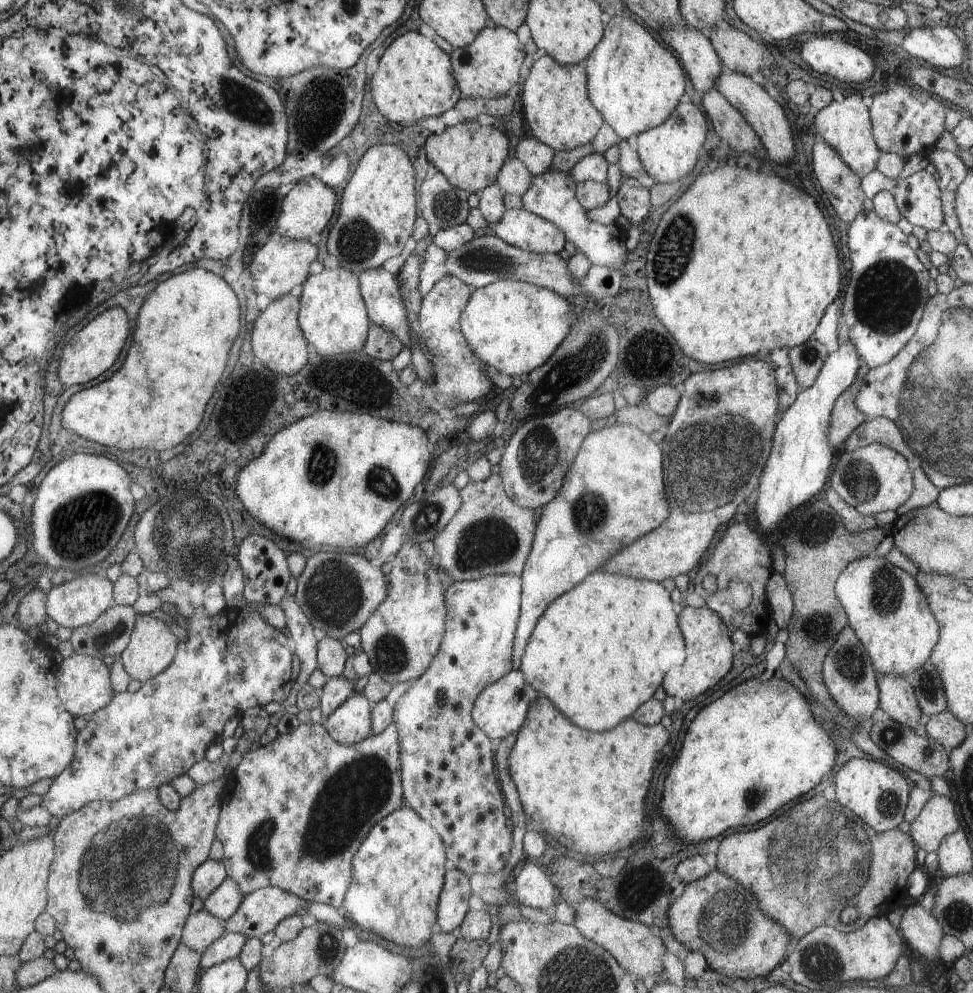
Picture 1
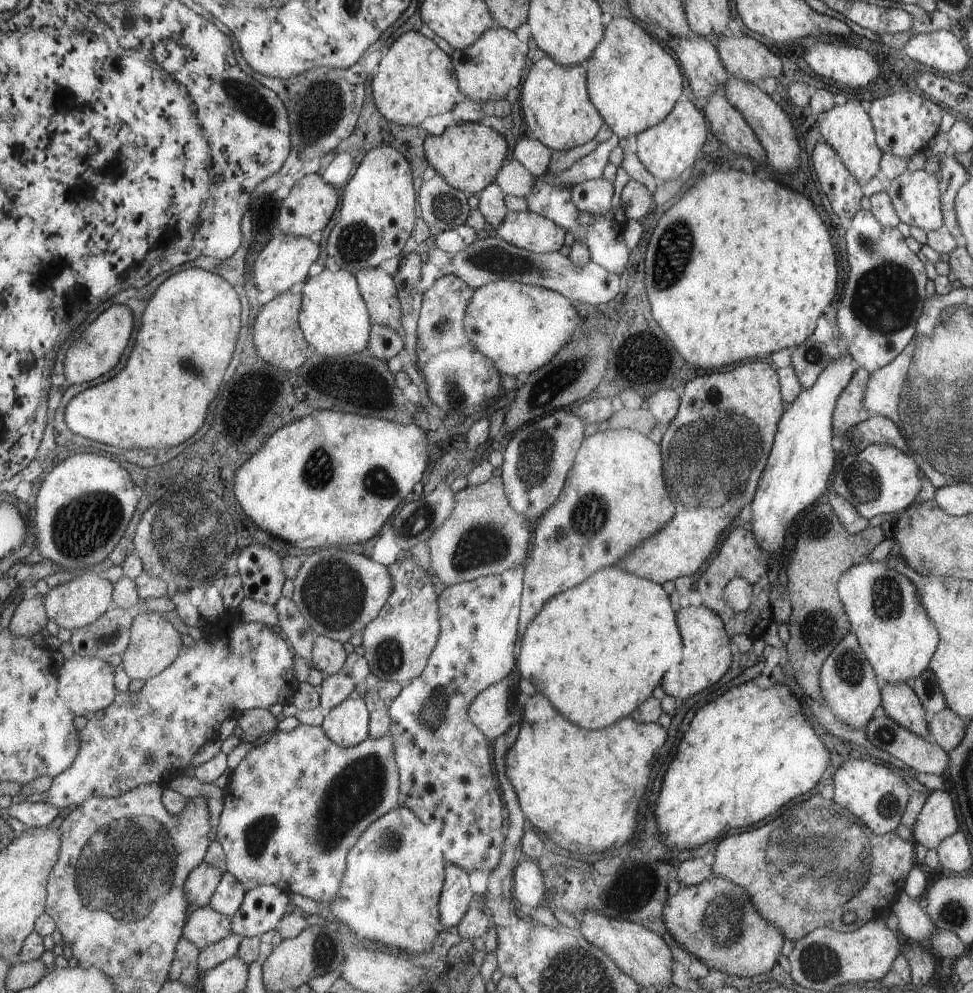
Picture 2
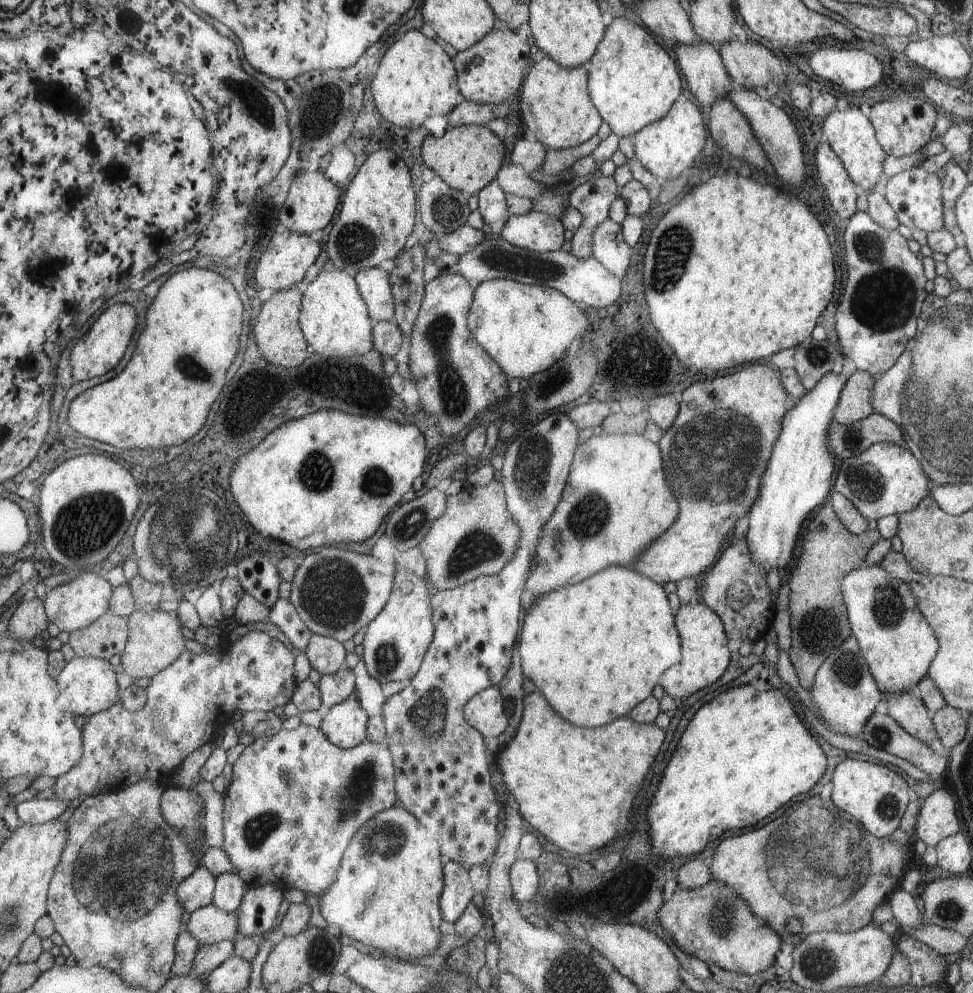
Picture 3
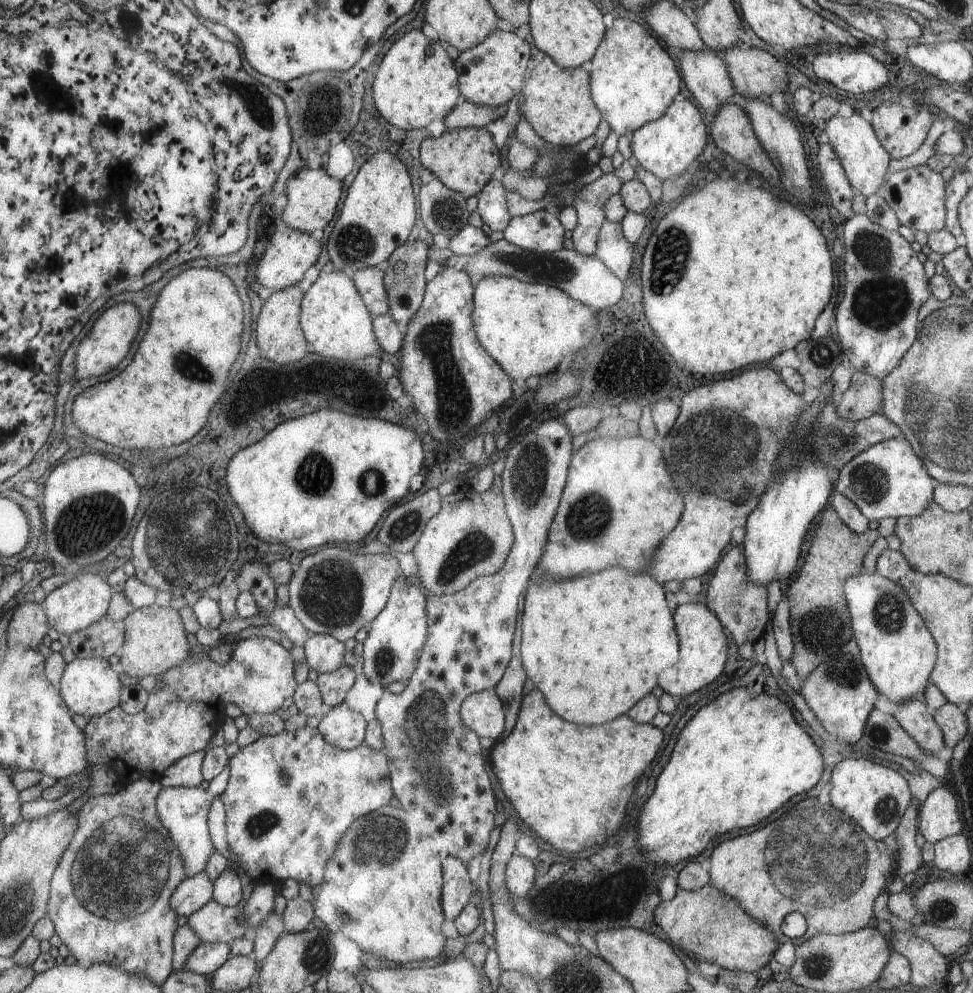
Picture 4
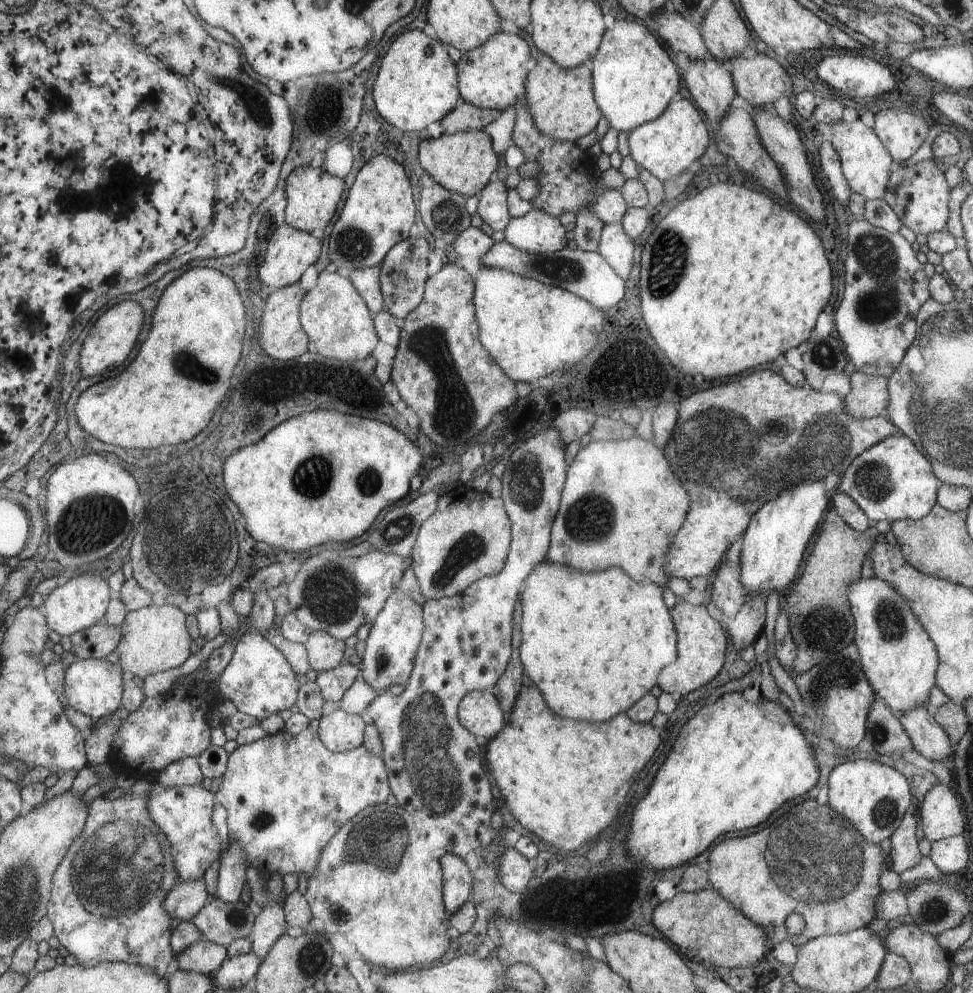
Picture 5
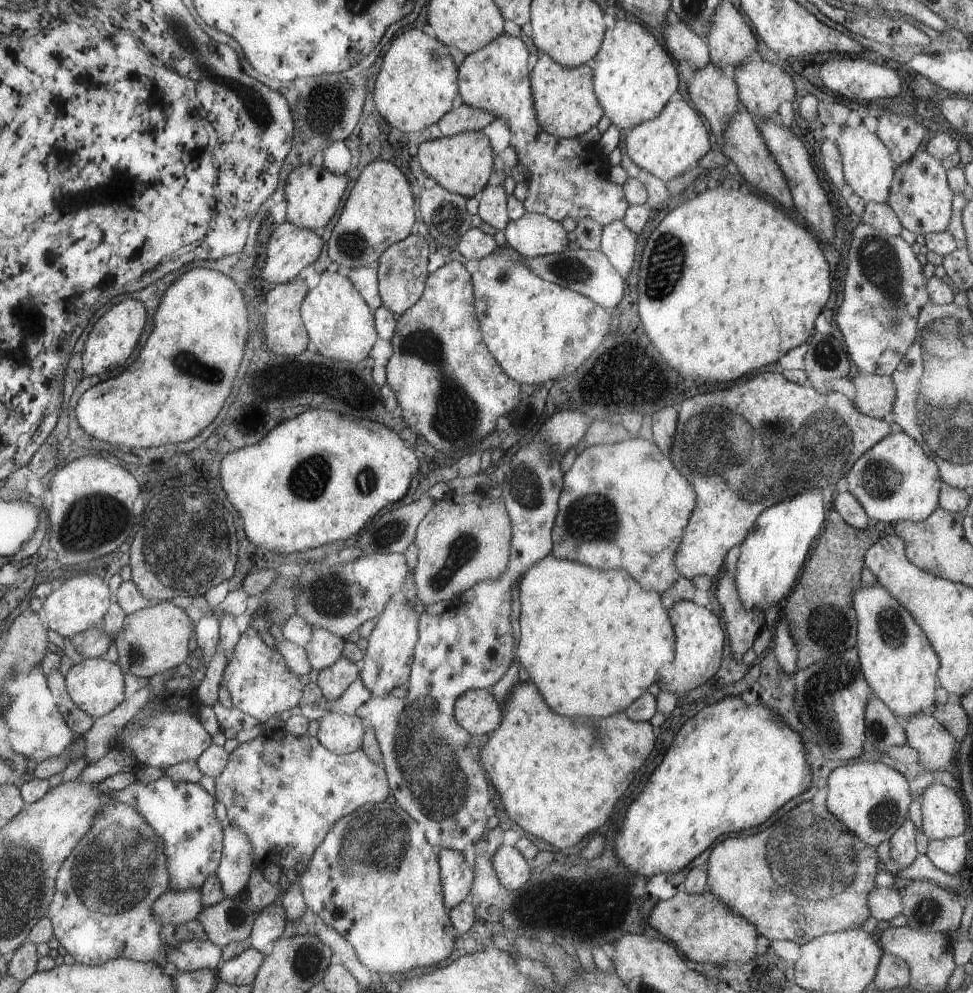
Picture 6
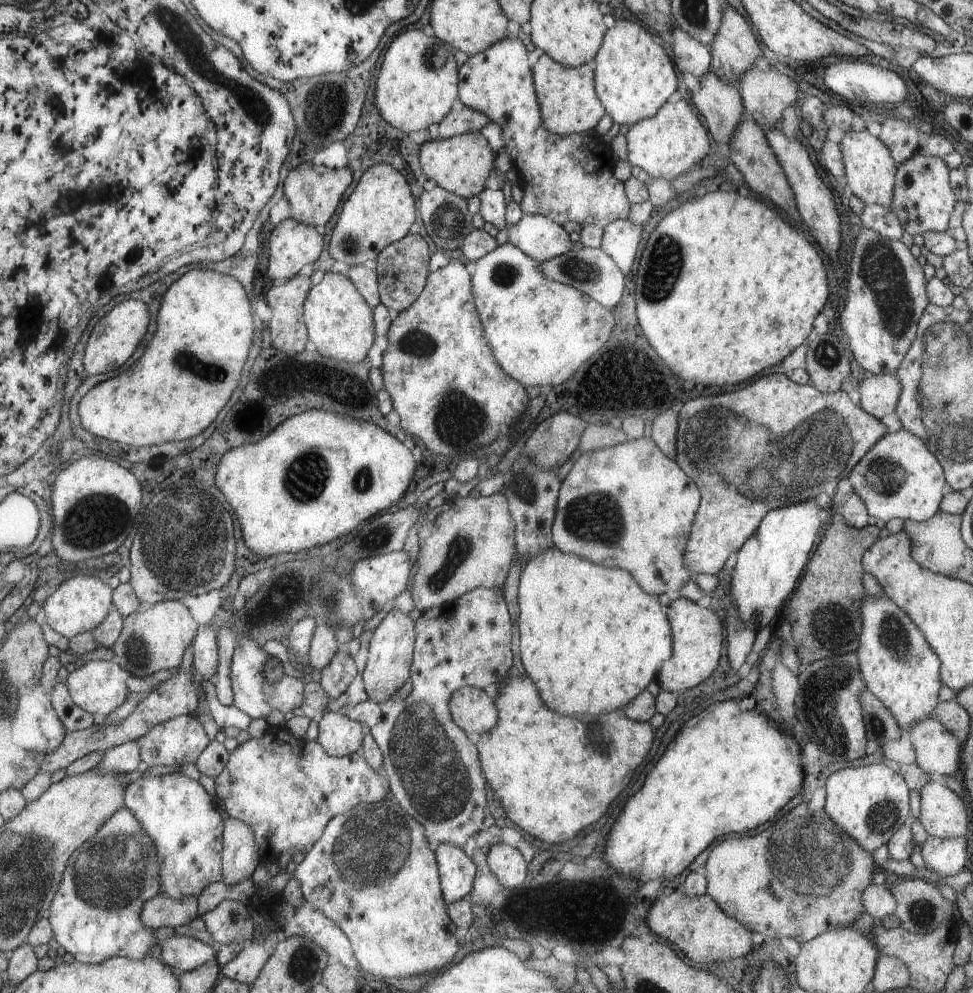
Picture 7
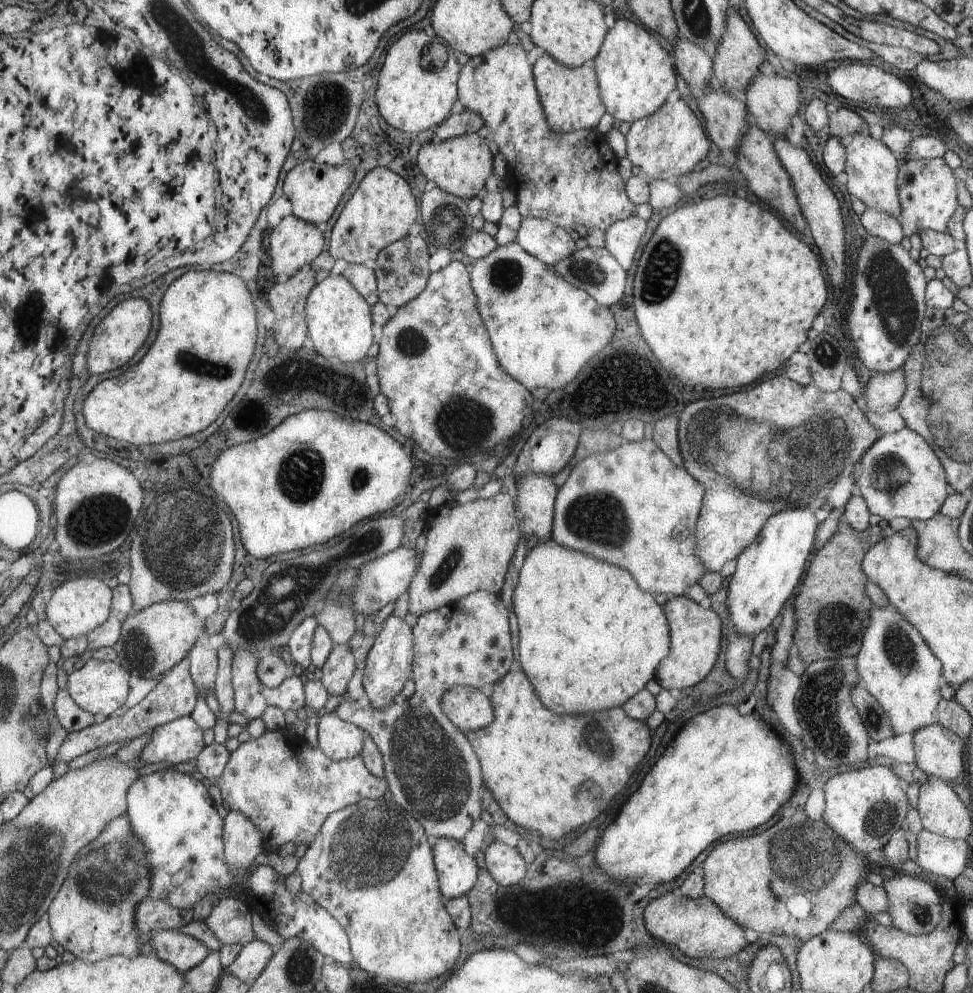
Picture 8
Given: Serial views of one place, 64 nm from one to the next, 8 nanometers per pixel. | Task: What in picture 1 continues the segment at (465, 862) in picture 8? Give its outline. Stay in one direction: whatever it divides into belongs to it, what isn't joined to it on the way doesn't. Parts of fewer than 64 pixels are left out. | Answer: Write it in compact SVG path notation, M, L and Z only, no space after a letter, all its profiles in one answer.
M446 871L445 889L442 890L441 901L438 902L439 931L451 933L462 924L462 920L468 916L468 900L470 882L465 871Z

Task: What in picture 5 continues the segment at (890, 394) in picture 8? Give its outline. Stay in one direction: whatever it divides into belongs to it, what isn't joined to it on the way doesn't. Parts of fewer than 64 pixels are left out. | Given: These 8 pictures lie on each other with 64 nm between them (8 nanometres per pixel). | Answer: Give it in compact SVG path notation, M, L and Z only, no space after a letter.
M856 371L851 375L851 391L845 409L855 417L887 417L889 413L889 377L872 376Z

